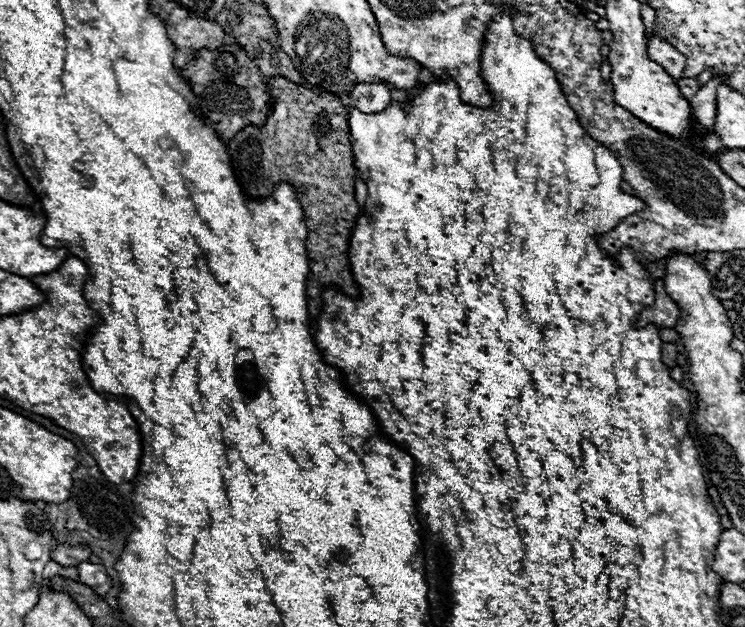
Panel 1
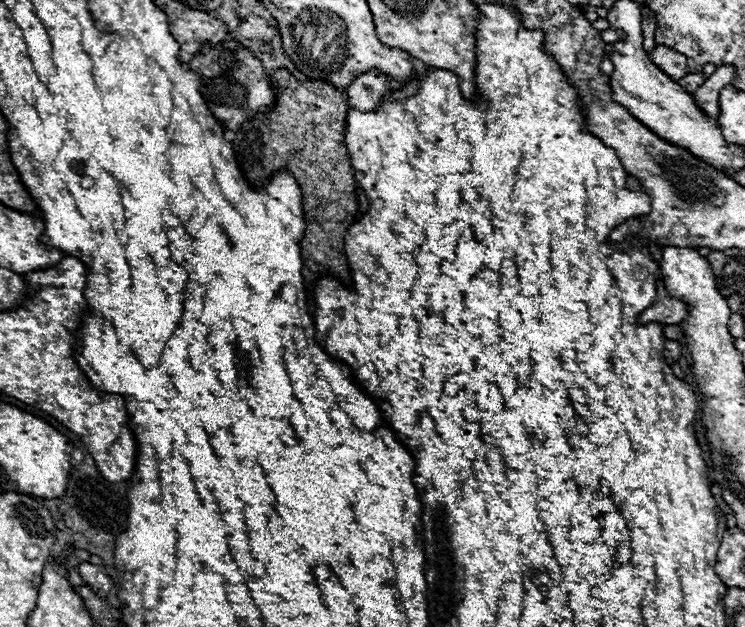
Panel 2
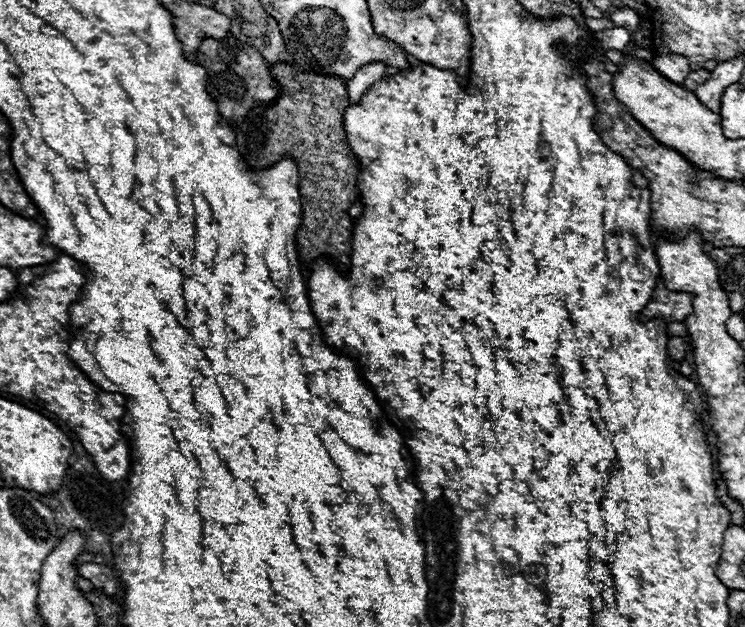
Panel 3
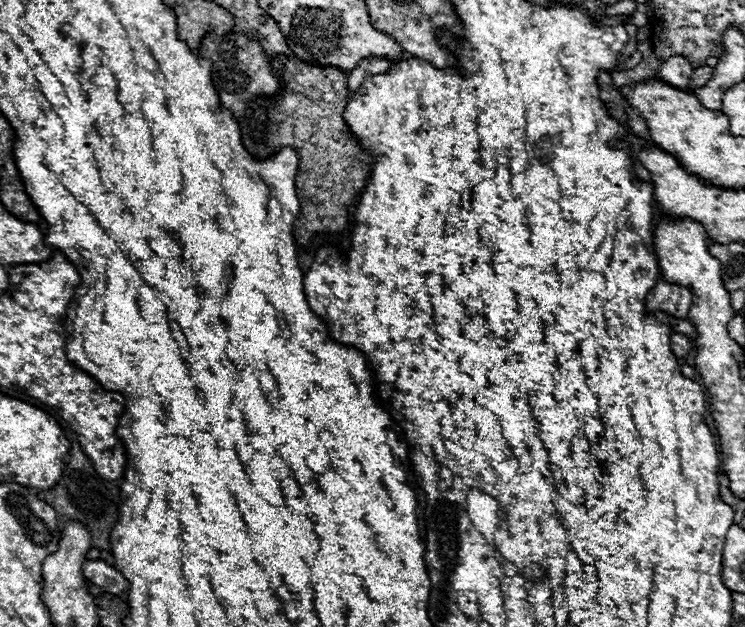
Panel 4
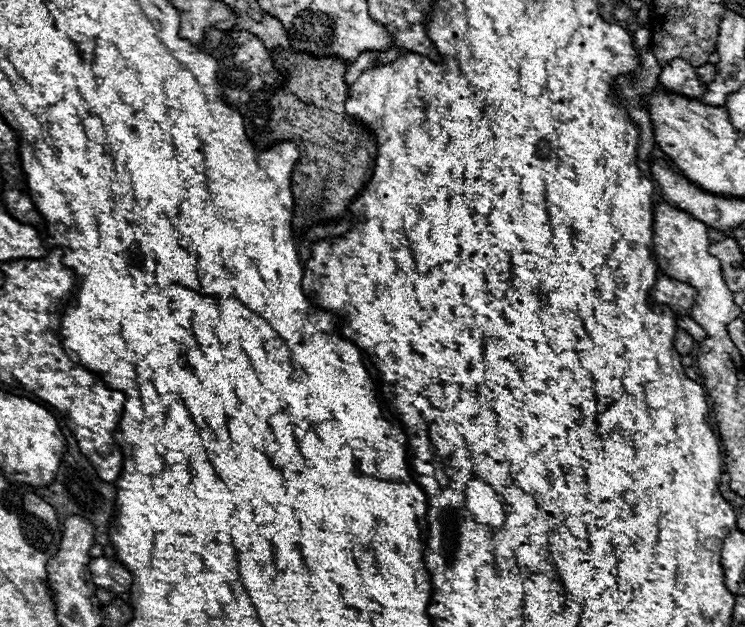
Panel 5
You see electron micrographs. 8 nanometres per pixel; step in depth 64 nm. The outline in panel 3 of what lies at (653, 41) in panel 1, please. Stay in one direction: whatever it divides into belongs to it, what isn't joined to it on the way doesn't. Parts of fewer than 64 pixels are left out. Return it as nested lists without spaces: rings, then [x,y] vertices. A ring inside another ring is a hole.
[[[680,54],[656,56],[654,58],[654,68],[674,84],[682,84],[686,80],[686,76],[692,72],[688,60]]]

